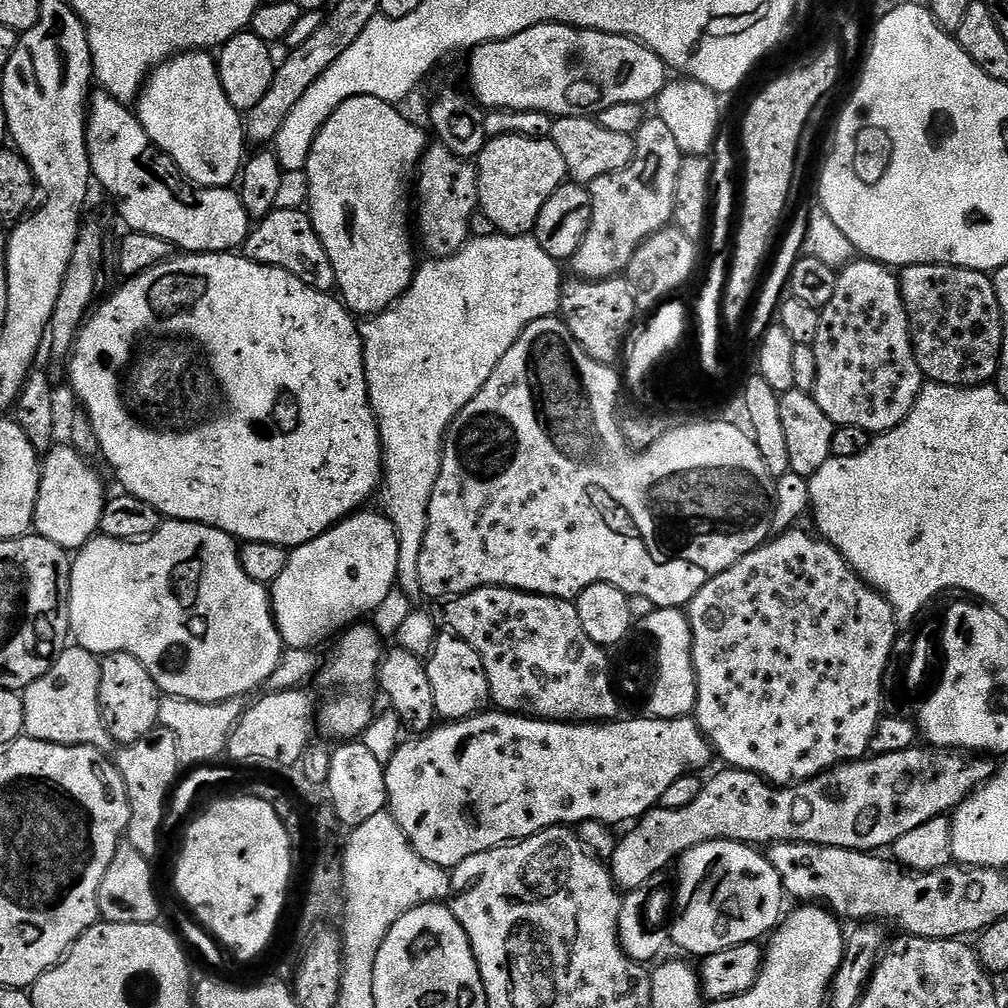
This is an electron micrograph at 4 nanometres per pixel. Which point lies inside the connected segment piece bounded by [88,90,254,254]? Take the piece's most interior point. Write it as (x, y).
(154, 198)

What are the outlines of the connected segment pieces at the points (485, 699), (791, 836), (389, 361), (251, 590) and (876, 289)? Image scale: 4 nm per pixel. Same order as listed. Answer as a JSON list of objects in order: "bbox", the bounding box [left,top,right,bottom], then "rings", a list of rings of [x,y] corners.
[{"bbox":[426,630,490,722],"rings":[[[444,630],[433,642],[432,651],[426,657],[426,667],[430,678],[430,690],[434,690],[434,706],[437,717],[444,722],[455,722],[476,716],[490,704],[486,666],[478,658],[478,650],[451,630]]]},{"bbox":[610,746,994,893],"rings":[[[913,746],[901,752],[838,764],[814,778],[787,786],[770,784],[753,772],[723,770],[713,780],[704,780],[704,789],[698,798],[694,798],[694,802],[690,802],[690,806],[682,806],[678,810],[657,806],[635,821],[627,829],[629,832],[616,841],[616,849],[610,861],[612,881],[625,893],[633,892],[642,886],[642,882],[650,882],[650,878],[661,875],[667,864],[675,865],[694,846],[715,840],[736,840],[739,844],[749,846],[798,842],[849,848],[855,852],[888,850],[892,843],[902,838],[902,834],[918,830],[918,826],[922,826],[922,822],[930,822],[930,818],[951,813],[980,785],[985,784],[994,771],[994,764],[988,760],[991,759],[980,754],[967,756],[959,750]]]},{"bbox":[359,234,562,589],"rings":[[[495,234],[490,237],[478,237],[469,239],[460,251],[453,256],[443,258],[432,258],[427,261],[429,264],[421,263],[416,269],[415,276],[412,277],[411,286],[405,290],[392,307],[385,312],[379,312],[376,316],[365,319],[359,325],[360,339],[364,342],[364,369],[366,370],[366,382],[368,383],[368,397],[372,413],[376,416],[376,425],[380,427],[380,447],[382,449],[382,496],[384,492],[384,508],[392,525],[396,527],[396,532],[400,535],[400,561],[398,562],[399,587],[402,589],[412,587],[419,589],[420,579],[418,578],[418,554],[422,550],[424,535],[428,529],[428,507],[430,498],[434,494],[434,486],[438,482],[440,473],[440,463],[444,457],[444,438],[448,434],[448,429],[452,427],[452,420],[462,411],[465,406],[472,401],[474,394],[486,386],[490,374],[502,362],[506,350],[514,346],[514,342],[530,326],[530,322],[538,322],[538,318],[556,316],[560,310],[560,290],[562,279],[560,280],[561,265],[542,250],[542,246],[536,241],[535,235],[526,236],[505,236]]]},{"bbox":[68,519,286,704],"rings":[[[165,519],[163,523],[161,523],[158,531],[156,531],[153,536],[146,537],[145,540],[119,540],[118,538],[110,538],[103,534],[97,534],[93,536],[91,540],[87,540],[83,548],[75,553],[74,559],[72,560],[72,577],[70,578],[70,586],[68,587],[68,626],[75,643],[79,645],[79,647],[86,649],[88,652],[96,653],[97,657],[100,658],[110,655],[111,652],[125,652],[126,654],[130,654],[134,658],[138,658],[138,662],[142,662],[142,666],[146,666],[150,678],[154,678],[154,682],[160,687],[160,691],[164,696],[177,696],[183,700],[193,700],[194,702],[202,702],[203,704],[221,704],[223,700],[240,700],[248,695],[248,697],[251,697],[253,695],[251,692],[254,691],[255,688],[261,687],[263,689],[265,685],[267,685],[268,679],[274,674],[274,670],[278,666],[281,656],[283,656],[286,651],[284,640],[281,638],[280,631],[276,625],[276,615],[272,613],[272,597],[269,589],[265,587],[265,585],[254,582],[254,578],[250,578],[250,574],[246,574],[244,563],[240,560],[240,548],[234,537],[217,528],[211,528],[205,524],[191,524],[185,520]]]},{"bbox":[810,258,926,434],"rings":[[[856,258],[839,269],[834,286],[834,298],[820,309],[818,334],[811,344],[818,358],[818,378],[810,393],[822,406],[822,414],[837,426],[858,426],[869,434],[897,428],[910,414],[926,383],[912,349],[908,332],[906,306],[900,293],[900,277],[889,265],[879,260]]]}]

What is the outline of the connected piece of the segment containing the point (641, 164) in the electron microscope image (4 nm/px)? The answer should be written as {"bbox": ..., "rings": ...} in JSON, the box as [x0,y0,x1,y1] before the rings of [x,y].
{"bbox":[570,118,682,280],"rings":[[[659,118],[645,119],[634,134],[634,151],[632,160],[624,167],[598,178],[587,185],[592,203],[590,226],[586,230],[586,238],[582,238],[582,246],[572,255],[570,267],[582,280],[610,280],[619,277],[625,271],[638,250],[656,232],[663,232],[674,220],[676,206],[676,179],[680,173],[682,153],[674,134],[670,134],[670,126]]]}

